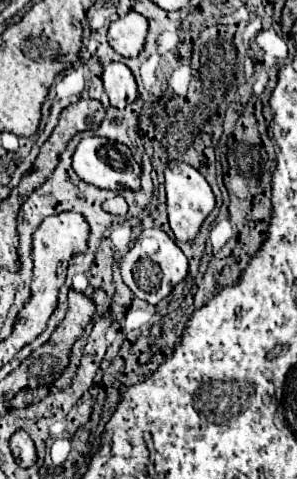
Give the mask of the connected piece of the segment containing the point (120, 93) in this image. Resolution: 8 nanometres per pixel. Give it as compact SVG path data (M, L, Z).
M109 63L105 67L103 85L111 105L117 109L125 109L125 105L137 97L137 83L133 79L133 73L123 63Z

